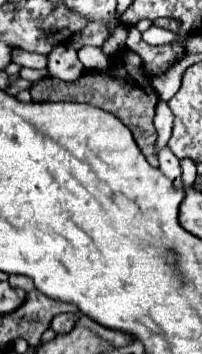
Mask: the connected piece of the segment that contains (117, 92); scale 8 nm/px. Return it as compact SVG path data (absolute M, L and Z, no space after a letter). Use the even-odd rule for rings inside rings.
M119 51L117 55L113 55L113 63L111 63L111 67L109 69L103 69L103 71L97 71L97 81L93 83L93 77L91 77L91 83L87 83L87 75L89 73L85 73L79 81L75 81L75 83L65 83L65 81L57 81L57 79L43 79L41 83L35 83L31 89L29 89L29 93L31 93L31 97L33 97L33 101L85 101L85 103L91 103L91 105L95 105L95 107L99 107L99 109L103 109L103 111L109 111L109 113L113 113L113 115L117 115L119 119L121 119L121 123L125 125L125 127L129 127L129 131L133 133L133 139L135 139L135 143L139 145L139 149L141 149L141 153L147 157L147 161L151 163L151 165L157 165L157 157L155 157L155 139L157 139L157 133L155 133L155 127L153 127L153 117L155 117L155 105L157 105L157 101L159 101L159 95L157 95L157 91L153 89L153 77L149 77L145 71L143 71L143 61L141 61L141 57L137 55L137 53L133 53L133 51Z

